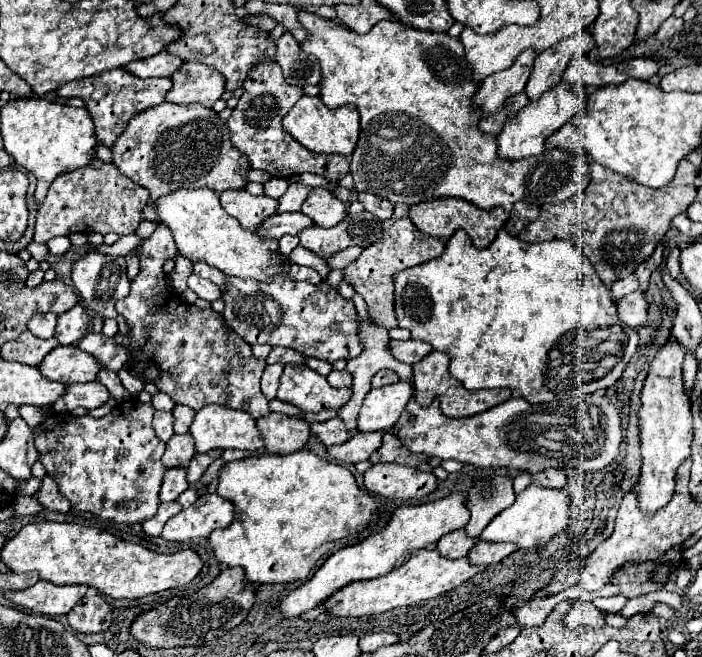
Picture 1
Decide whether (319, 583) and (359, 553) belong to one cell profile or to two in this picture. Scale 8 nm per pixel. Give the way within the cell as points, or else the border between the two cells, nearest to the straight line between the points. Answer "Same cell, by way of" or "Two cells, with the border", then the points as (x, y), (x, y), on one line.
Same cell, by way of (339, 571)

